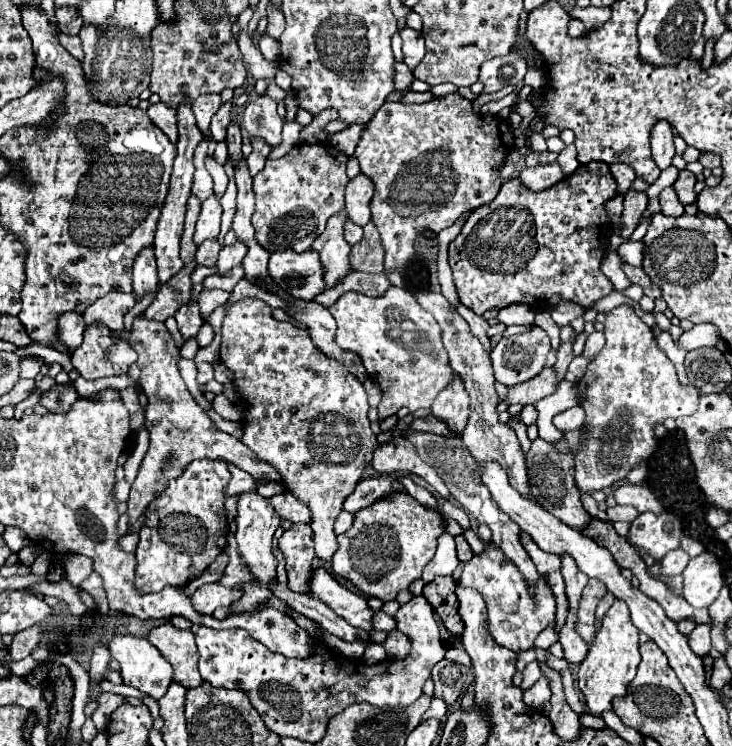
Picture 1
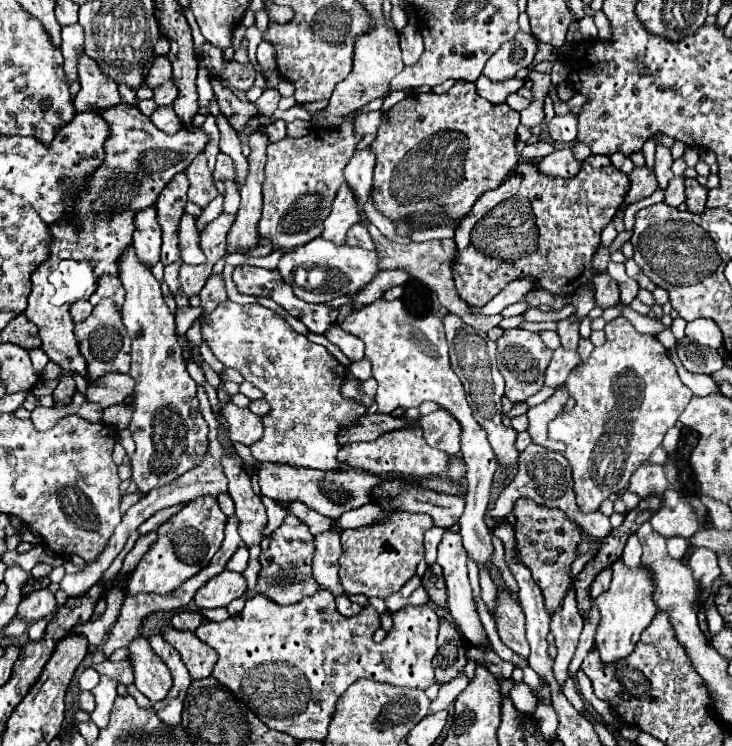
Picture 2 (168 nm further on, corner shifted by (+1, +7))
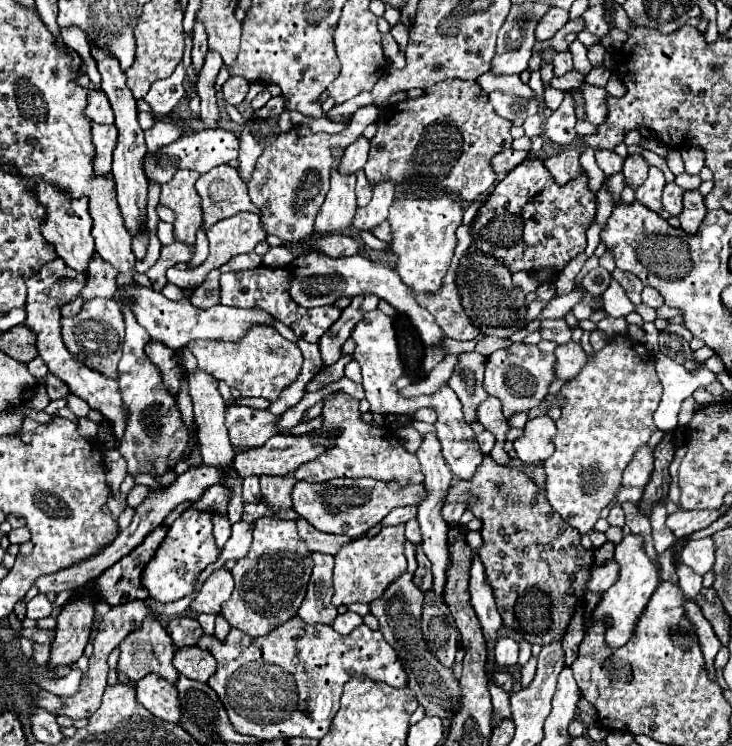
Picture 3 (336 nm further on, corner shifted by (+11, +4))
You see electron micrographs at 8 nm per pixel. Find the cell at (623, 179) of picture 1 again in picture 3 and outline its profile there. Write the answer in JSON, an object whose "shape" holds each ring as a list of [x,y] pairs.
{"shape":[[[598,150],[596,152],[596,162],[598,166],[604,170],[606,176],[612,176],[612,174],[618,174],[622,170],[622,158],[616,154],[616,152],[610,152],[610,150]]]}

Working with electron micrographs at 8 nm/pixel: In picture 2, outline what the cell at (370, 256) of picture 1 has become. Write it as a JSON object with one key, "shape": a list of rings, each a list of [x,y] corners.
{"shape":[[[366,225],[374,243],[376,243],[376,253],[380,257],[380,269],[404,269],[412,279],[416,279],[418,283],[422,283],[424,287],[428,287],[430,291],[434,291],[440,299],[440,305],[448,311],[458,315],[466,325],[488,333],[492,327],[496,327],[504,317],[502,315],[492,315],[492,317],[484,317],[478,313],[472,313],[472,307],[460,299],[458,291],[454,289],[454,277],[452,277],[452,265],[454,265],[454,255],[456,255],[456,243],[454,239],[438,239],[438,241],[424,241],[424,243],[408,243],[408,245],[400,245],[394,243],[390,239],[386,239],[374,225]]]}

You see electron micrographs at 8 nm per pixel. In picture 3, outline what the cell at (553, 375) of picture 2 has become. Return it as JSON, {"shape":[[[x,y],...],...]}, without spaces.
{"shape":[[[572,340],[568,344],[558,346],[554,350],[554,356],[556,356],[554,374],[558,380],[574,378],[580,372],[580,368],[586,364],[586,352],[578,342],[572,342]]]}

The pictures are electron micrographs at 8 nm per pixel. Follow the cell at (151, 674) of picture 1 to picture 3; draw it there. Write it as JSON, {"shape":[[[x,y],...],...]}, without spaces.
{"shape":[[[148,674],[140,678],[134,686],[138,702],[150,710],[154,716],[168,720],[168,722],[178,722],[180,720],[180,710],[178,710],[178,694],[176,688],[160,678],[158,674]]]}

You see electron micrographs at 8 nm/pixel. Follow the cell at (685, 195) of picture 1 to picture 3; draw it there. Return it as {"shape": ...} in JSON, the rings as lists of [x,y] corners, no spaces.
{"shape":[[[688,190],[684,192],[684,208],[680,212],[680,226],[688,232],[694,234],[702,222],[706,214],[706,206],[704,206],[704,198],[698,190]]]}

